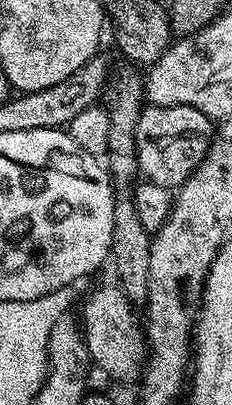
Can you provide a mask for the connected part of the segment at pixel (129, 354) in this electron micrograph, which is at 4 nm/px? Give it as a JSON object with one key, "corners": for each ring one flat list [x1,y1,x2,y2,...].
{"corners":[[119,285,104,286,96,290,84,302,82,333,88,349,91,365,116,382,135,383,142,373,146,361,146,334,136,323,137,307,128,301]]}

